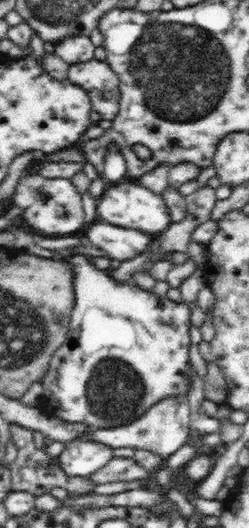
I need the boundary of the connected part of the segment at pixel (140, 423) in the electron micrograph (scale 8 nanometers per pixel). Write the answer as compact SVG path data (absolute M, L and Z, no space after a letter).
M166 396L162 400L158 400L154 406L150 406L146 410L146 414L142 414L138 420L116 426L116 428L99 428L92 431L92 434L82 433L78 438L84 441L96 442L111 447L113 450L118 448L130 448L134 451L150 451L163 462L168 457L175 454L182 446L189 442L190 428L190 409L186 396Z

